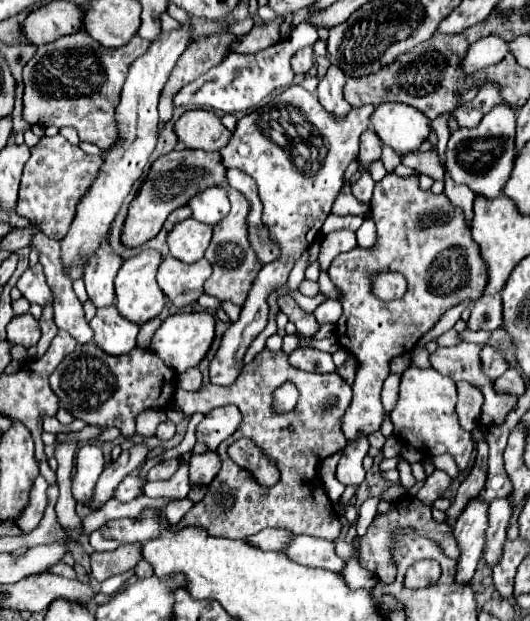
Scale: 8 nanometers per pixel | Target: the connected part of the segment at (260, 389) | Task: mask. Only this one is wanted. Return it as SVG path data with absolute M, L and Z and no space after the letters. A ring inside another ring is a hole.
M267 349L261 351L253 359L253 363L244 366L237 380L228 387L208 384L198 391L189 392L177 386L174 399L185 416L195 413L207 414L211 409L224 405L237 405L243 415L239 429L217 447L217 453L223 461L219 475L209 483L209 491L203 501L195 503L193 509L171 529L185 529L189 525L201 527L211 533L211 537L229 537L229 539L245 539L253 533L259 533L267 527L287 529L295 535L311 535L321 537L325 541L335 541L341 533L341 523L337 513L331 507L329 497L325 495L323 485L317 479L317 465L339 449L347 445L347 439L341 431L341 417L351 403L351 387L337 375L317 375L305 373L289 365L287 355L283 351L271 353ZM261 361L261 363L259 363ZM259 371L265 377L259 385ZM291 381L299 389L299 401L289 413L275 413L271 395L275 387ZM267 399L267 401L259 401ZM241 439L253 439L265 455L277 461L281 479L275 487L261 487L255 479L243 471L231 457L227 455L227 447Z

